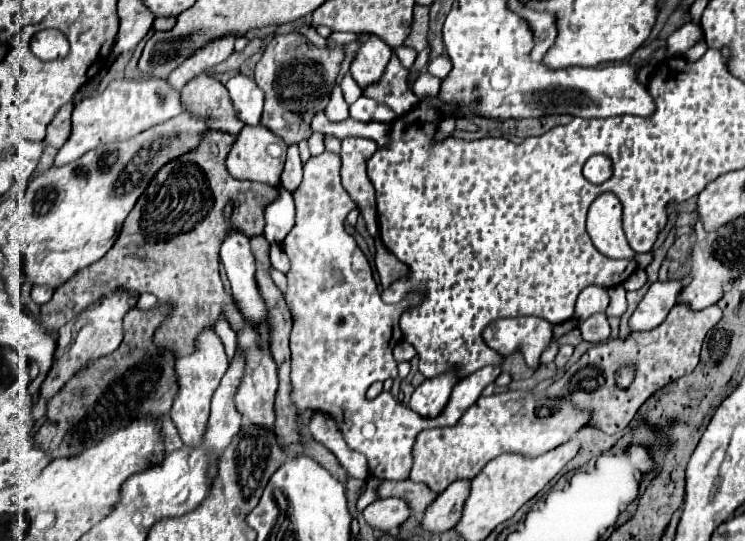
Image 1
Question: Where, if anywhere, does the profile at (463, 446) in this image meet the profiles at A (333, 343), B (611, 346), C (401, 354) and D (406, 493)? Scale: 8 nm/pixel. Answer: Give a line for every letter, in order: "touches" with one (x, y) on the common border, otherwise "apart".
A: touches (437, 427)
B: touches (571, 403)
C: apart
D: touches (424, 484)

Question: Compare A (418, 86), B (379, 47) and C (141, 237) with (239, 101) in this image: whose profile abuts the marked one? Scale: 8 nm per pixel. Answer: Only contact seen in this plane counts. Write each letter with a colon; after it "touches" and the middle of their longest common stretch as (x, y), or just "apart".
A: apart
B: apart
C: touches (233, 105)

